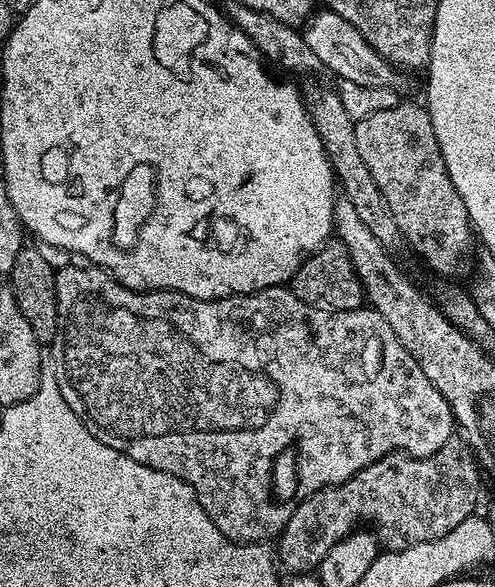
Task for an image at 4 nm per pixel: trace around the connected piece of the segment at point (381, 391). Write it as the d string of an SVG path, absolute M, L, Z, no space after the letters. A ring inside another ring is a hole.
M64 267L55 277L59 332L53 344L53 374L57 377L61 397L65 397L69 409L73 409L105 445L133 457L133 461L141 461L141 465L161 469L192 487L213 525L236 543L274 540L283 534L283 527L289 517L293 517L297 505L321 488L336 487L352 479L358 471L386 455L403 452L417 457L432 455L453 437L457 424L451 406L441 397L433 381L421 373L421 365L417 365L409 349L401 345L389 321L374 309L362 306L355 311L332 311L315 307L301 301L301 297L283 285L250 291L247 295L226 295L224 299L194 299L180 291L134 291L102 267L83 267Z

